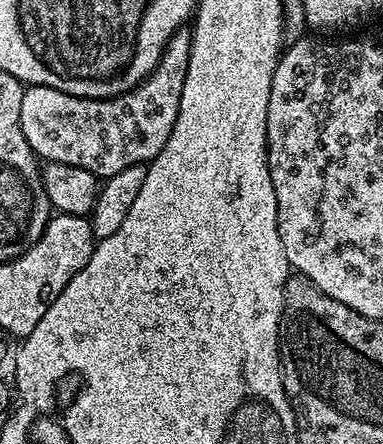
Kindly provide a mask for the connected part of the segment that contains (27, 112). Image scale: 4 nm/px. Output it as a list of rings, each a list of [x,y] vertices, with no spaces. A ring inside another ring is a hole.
[[[188,31],[174,32],[155,71],[130,92],[112,96],[109,100],[88,100],[75,94],[63,94],[63,90],[55,90],[51,86],[28,85],[20,103],[20,125],[31,150],[42,161],[83,166],[83,170],[91,170],[91,174],[99,178],[119,174],[119,170],[127,170],[127,166],[148,165],[159,154],[159,150],[167,146],[167,138],[171,138],[171,130],[179,114],[179,98],[183,98],[183,82],[187,78],[192,45],[193,37]]]

